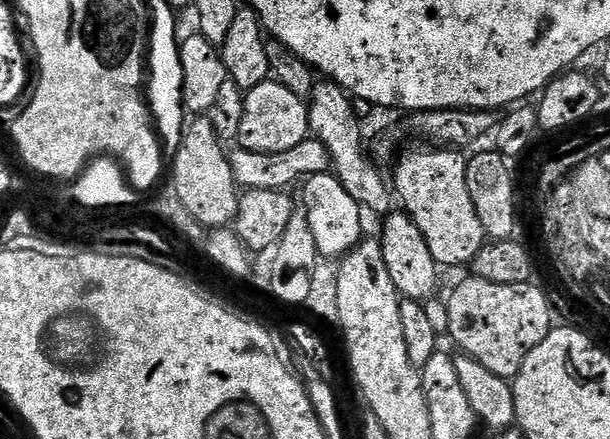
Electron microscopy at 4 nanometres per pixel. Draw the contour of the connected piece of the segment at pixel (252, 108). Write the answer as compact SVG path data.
M268 80L257 87L253 87L247 91L245 96L245 103L243 104L243 125L239 127L239 136L237 137L236 145L243 150L250 150L251 152L287 152L287 148L295 148L295 144L303 144L303 140L310 137L309 133L309 108L304 97L300 98L295 91L289 86L284 86L281 82L274 82Z

